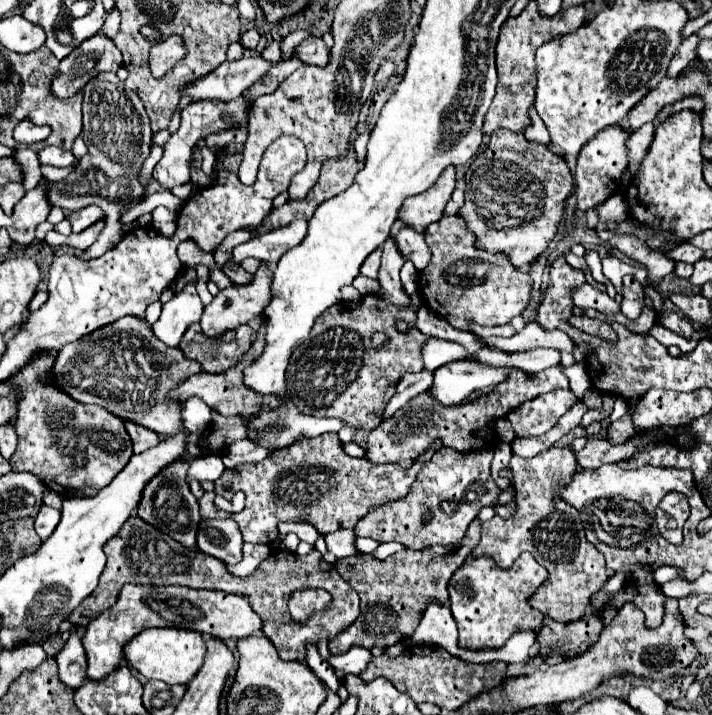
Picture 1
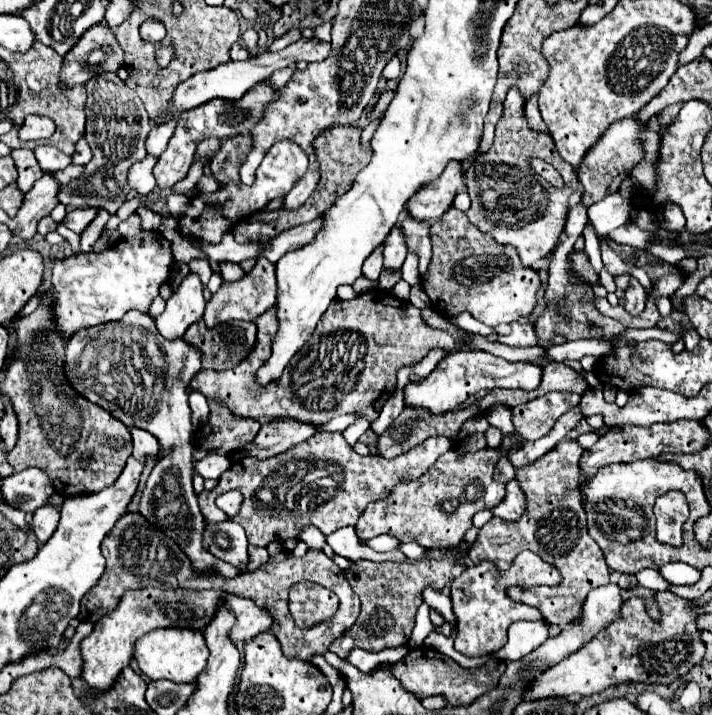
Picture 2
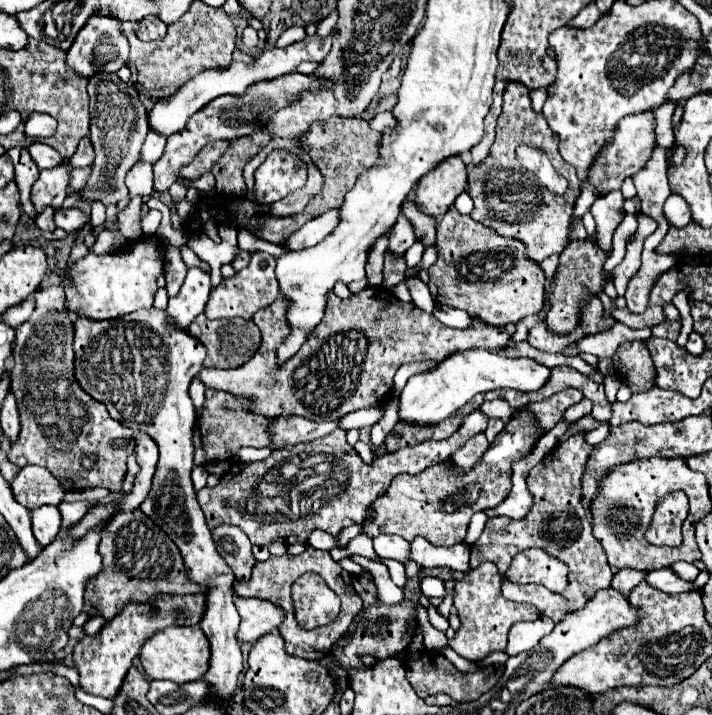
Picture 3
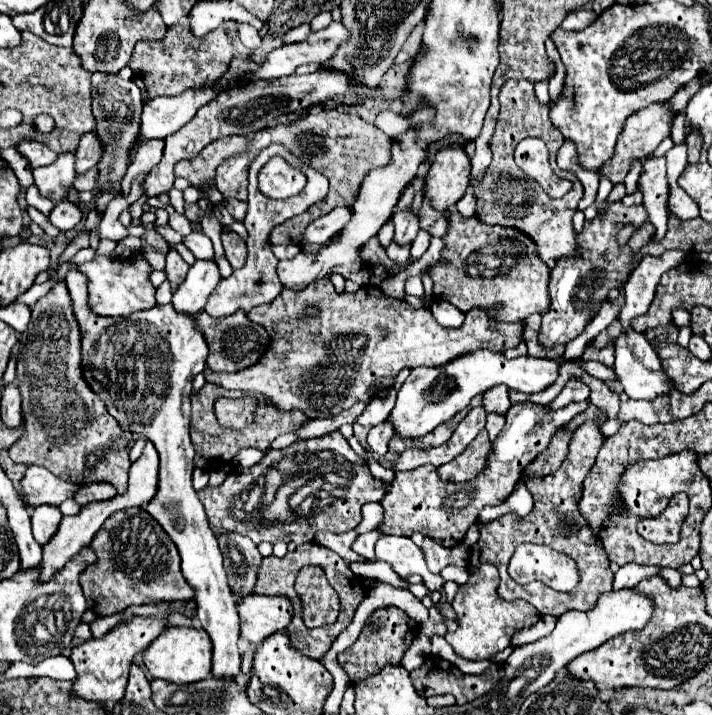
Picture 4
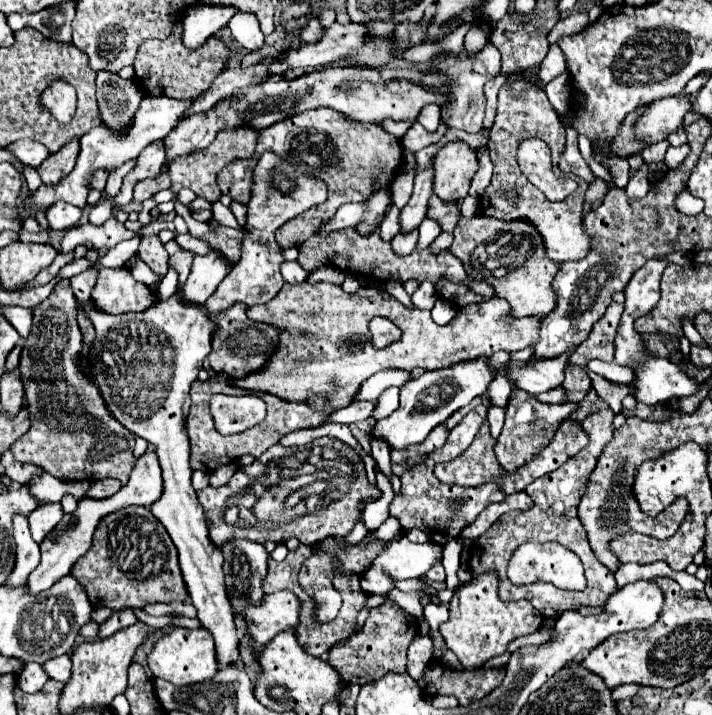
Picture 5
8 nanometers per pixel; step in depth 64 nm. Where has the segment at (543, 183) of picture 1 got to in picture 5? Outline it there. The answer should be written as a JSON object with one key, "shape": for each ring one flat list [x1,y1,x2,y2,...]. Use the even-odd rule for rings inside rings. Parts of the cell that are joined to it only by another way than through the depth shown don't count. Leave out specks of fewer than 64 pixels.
{"shape":[[524,80,516,82,512,88,502,86,498,94,498,112,496,120,490,130,490,140,488,140,488,150,490,158,494,164,494,174,488,190,480,198,482,202,482,212,488,216,500,216,502,220,532,220,538,228,540,234,544,236,544,244,548,248,548,258,556,262,568,262,568,260,582,260,590,254,592,248,592,236,584,230,582,224,582,202,584,202,584,180,576,176,578,180,578,190,568,196,564,202,550,202,536,186,530,182,524,182,524,174,518,168,516,162,516,152,522,140,526,138,540,138,544,140,550,150,554,160,560,160,566,144,566,134,564,134,564,124,560,122,560,116,552,110,546,92,528,86]]}

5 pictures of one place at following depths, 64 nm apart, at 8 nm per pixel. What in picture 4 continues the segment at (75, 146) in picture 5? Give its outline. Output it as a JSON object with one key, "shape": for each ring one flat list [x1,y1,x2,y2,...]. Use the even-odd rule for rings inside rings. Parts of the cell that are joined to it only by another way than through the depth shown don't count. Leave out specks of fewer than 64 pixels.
{"shape":[[74,152,60,154,56,162,44,168,34,168,32,174,34,174,34,182,42,196,50,200,62,200,64,188,72,184,70,174,74,174]]}

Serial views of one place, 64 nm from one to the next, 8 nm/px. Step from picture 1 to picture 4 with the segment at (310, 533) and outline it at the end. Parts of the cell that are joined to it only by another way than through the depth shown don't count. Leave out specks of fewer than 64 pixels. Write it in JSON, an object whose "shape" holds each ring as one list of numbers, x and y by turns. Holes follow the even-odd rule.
{"shape":[[318,530,314,538,314,543,319,546,326,546,326,548,330,548,330,550,336,550,344,560,364,562,364,558,358,556,358,554,352,550,352,544,354,544,356,538,358,538,358,532,356,532,356,530,338,535,328,531]]}

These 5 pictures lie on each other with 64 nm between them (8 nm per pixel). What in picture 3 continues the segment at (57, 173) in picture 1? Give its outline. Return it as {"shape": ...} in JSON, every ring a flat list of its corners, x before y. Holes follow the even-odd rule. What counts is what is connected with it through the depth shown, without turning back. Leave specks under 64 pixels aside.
{"shape":[[74,168,72,180,70,180,70,190,82,190,90,178,90,168]]}

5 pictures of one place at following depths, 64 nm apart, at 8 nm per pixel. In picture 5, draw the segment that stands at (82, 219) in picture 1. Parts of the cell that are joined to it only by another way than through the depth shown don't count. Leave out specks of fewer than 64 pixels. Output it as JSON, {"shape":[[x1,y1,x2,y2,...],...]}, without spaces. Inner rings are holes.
{"shape":[[56,202,52,204,52,208,46,210,50,230,68,230,78,224,80,216,82,216,82,210,68,202]]}

